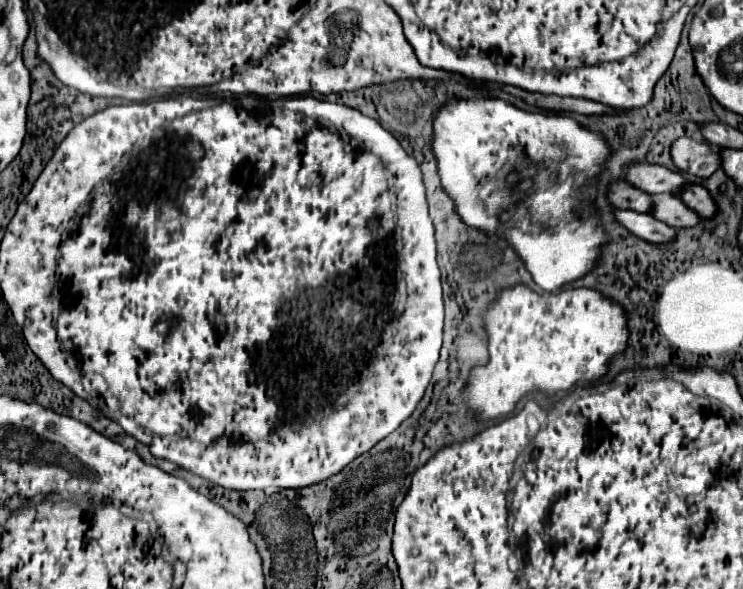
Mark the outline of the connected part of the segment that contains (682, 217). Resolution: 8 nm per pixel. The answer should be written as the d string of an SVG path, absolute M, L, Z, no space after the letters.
M652 194L650 200L652 200L650 214L672 228L696 226L696 222L700 222L700 216L692 214L692 210L688 210L688 206L680 204L678 198L672 194Z

